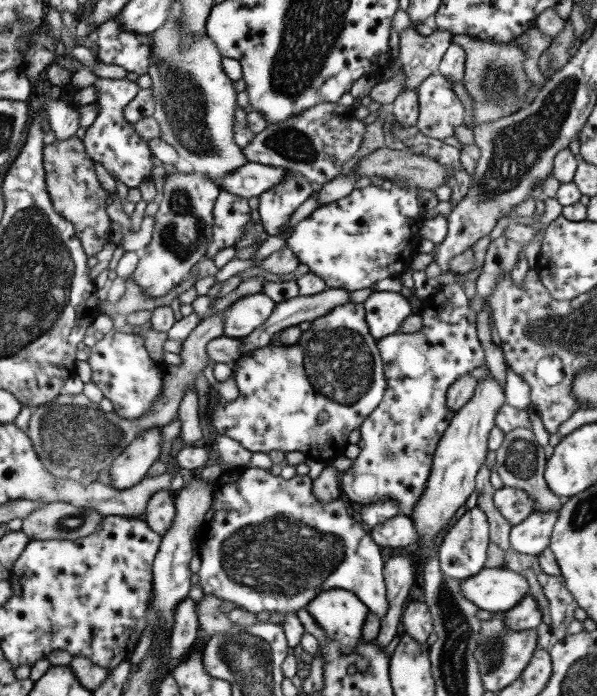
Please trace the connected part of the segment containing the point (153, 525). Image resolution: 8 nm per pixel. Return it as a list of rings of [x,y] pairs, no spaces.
[[[157,490],[147,500],[144,512],[144,522],[157,535],[165,535],[173,523],[174,492],[170,490]]]

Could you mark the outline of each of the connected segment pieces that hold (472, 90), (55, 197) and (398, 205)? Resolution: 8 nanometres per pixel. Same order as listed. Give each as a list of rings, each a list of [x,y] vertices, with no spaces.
[[[453,35],[450,42],[459,45],[465,51],[465,64],[462,86],[473,101],[473,120],[467,127],[473,128],[481,123],[495,121],[509,113],[521,109],[521,99],[530,83],[523,71],[525,52],[515,44],[516,38],[509,42],[485,42],[473,36]]]
[[[76,135],[53,141],[43,147],[42,165],[45,188],[53,210],[75,229],[86,256],[94,256],[111,240],[110,220],[105,213],[105,200],[109,193],[99,185],[93,171],[93,160],[85,152],[82,140]]]
[[[384,179],[384,181],[379,185],[367,185],[361,189],[353,189],[347,196],[335,200],[335,202],[329,202],[325,206],[319,206],[315,208],[309,216],[303,218],[292,230],[289,232],[289,236],[285,238],[285,246],[295,254],[299,259],[301,264],[305,264],[308,267],[309,272],[315,274],[321,278],[325,283],[326,288],[335,288],[341,290],[347,290],[351,292],[352,290],[359,290],[359,288],[370,288],[372,283],[381,280],[383,278],[395,276],[401,274],[405,271],[411,264],[411,260],[417,254],[417,246],[419,246],[419,241],[422,239],[419,230],[425,222],[425,209],[423,205],[419,203],[419,198],[417,197],[416,187],[411,184],[405,184],[403,187],[389,181],[389,179]]]

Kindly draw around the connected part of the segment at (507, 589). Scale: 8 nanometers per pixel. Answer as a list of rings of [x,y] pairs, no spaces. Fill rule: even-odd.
[[[483,568],[477,575],[465,580],[460,580],[459,591],[463,593],[465,599],[475,603],[481,610],[491,612],[503,612],[513,608],[529,590],[525,577],[516,574],[512,570],[503,568]]]

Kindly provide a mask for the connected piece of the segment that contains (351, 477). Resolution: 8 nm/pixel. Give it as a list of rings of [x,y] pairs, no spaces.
[[[453,280],[441,285],[437,296],[431,294],[428,299],[431,306],[419,314],[423,324],[419,331],[409,334],[391,333],[376,340],[385,377],[385,390],[379,404],[357,428],[360,433],[360,440],[356,444],[361,450],[359,456],[341,474],[341,490],[351,502],[369,505],[379,500],[389,500],[396,505],[398,514],[405,516],[413,512],[424,492],[437,442],[454,416],[445,406],[447,388],[459,376],[484,364],[483,349],[475,334],[475,311],[469,307],[461,283]]]

